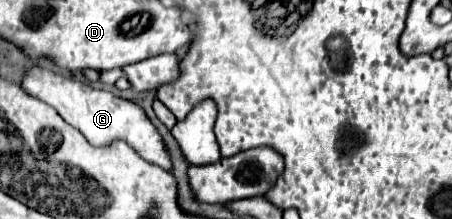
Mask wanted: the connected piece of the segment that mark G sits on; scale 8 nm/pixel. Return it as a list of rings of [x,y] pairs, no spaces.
[[[29,68],[25,70],[25,78],[21,80],[21,88],[25,92],[29,92],[31,96],[39,98],[41,102],[53,106],[59,116],[75,126],[93,146],[107,146],[113,140],[125,140],[129,146],[133,146],[141,158],[145,158],[151,164],[161,166],[163,170],[171,170],[171,162],[169,162],[169,152],[163,144],[161,134],[155,130],[155,126],[149,122],[149,118],[145,116],[143,108],[137,106],[135,102],[123,100],[107,90],[97,90],[89,84],[77,82],[73,78],[65,78],[53,70],[47,68]]]

